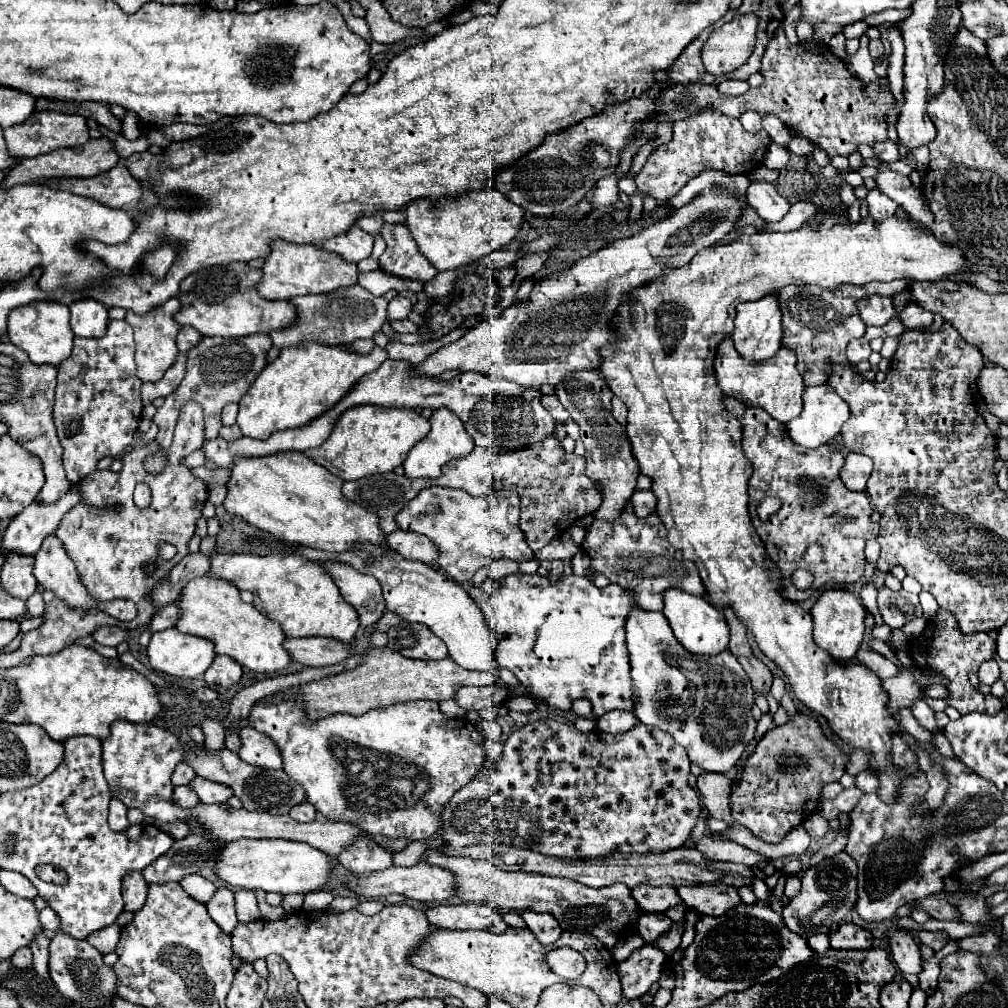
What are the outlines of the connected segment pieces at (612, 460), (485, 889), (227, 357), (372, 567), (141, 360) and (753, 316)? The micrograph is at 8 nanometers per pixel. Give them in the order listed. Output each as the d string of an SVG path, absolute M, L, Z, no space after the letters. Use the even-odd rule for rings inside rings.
M582 371L560 383L556 387L556 397L580 425L580 439L586 447L586 475L590 475L590 479L602 487L604 499L600 509L594 513L594 519L616 519L636 491L636 477L640 475L640 469L630 453L626 427L610 415L614 393L606 387L606 381L598 375L598 371Z
M426 849L424 861L450 869L458 877L458 897L468 903L488 903L494 907L494 911L546 911L552 913L564 931L578 931L578 933L590 933L598 937L608 949L612 949L612 929L622 931L626 927L636 925L640 907L634 903L634 897L630 897L630 887L624 883L606 885L606 887L586 887L578 881L570 879L558 879L538 873L506 873L500 869L494 869L488 865L488 861L474 861L468 857L444 857L440 849L436 851ZM560 901L566 901L566 905L560 905Z
M264 333L250 335L250 337L238 337L238 339L224 339L224 337L204 337L198 347L188 351L188 363L186 363L186 377L178 385L174 393L170 393L164 401L164 405L156 411L154 423L158 425L158 437L156 441L160 447L168 449L174 435L174 425L178 419L178 411L188 401L198 401L204 407L204 419L206 419L206 431L204 439L216 439L218 431L222 427L220 423L220 411L224 405L240 401L240 397L250 389L250 385L256 381L260 371L266 365L266 353L272 347L270 337Z
M366 543L366 547L360 547L356 553L324 553L318 549L306 549L306 547L292 547L294 553L310 557L312 561L344 561L358 569L360 573L370 573L374 575L384 591L386 607L400 615L406 621L414 623L424 623L430 627L434 635L438 635L448 651L450 657L464 669L470 671L488 671L494 677L500 677L500 667L496 663L496 637L486 627L486 621L476 607L476 603L468 597L468 593L454 581L450 581L444 573L436 571L434 567L420 563L420 561L408 561L402 559L396 551L390 551L388 547L374 547Z
M172 297L166 303L148 311L146 315L128 311L126 323L134 329L134 343L136 343L136 369L138 369L136 375L142 381L160 381L164 377L164 373L176 363L176 357L178 357L176 335L182 329L182 325L176 323L176 319L174 319L178 309L180 309L180 301L176 297Z
M766 295L758 301L750 301L750 303L740 303L734 319L734 331L730 333L730 339L734 341L736 351L748 359L748 361L766 361L770 357L774 357L778 353L778 349L782 347L782 313L776 301L776 295Z

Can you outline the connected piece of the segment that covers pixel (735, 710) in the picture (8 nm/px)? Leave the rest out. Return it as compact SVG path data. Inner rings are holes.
M634 609L628 615L626 645L636 685L634 713L636 717L644 717L640 723L668 731L676 743L686 747L690 761L704 771L730 771L738 763L744 747L754 739L758 725L752 717L752 681L738 659L730 651L714 657L690 655L674 639L664 615L644 609ZM692 715L694 721L684 721L684 717Z

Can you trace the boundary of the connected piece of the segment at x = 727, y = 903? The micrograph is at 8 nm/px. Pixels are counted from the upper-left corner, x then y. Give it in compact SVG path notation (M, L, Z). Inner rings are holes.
M696 885L696 887L678 887L678 895L686 907L696 909L702 915L720 917L726 911L738 907L742 903L738 891L728 885Z

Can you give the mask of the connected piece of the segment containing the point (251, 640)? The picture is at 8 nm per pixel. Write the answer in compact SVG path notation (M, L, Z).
M210 575L192 579L182 591L178 605L182 609L182 615L176 623L176 629L214 641L218 655L228 655L242 667L266 675L274 675L274 671L282 671L292 663L290 655L282 647L286 635L282 633L278 623L258 613L252 603L244 603L240 599L238 587L230 585L228 581Z

